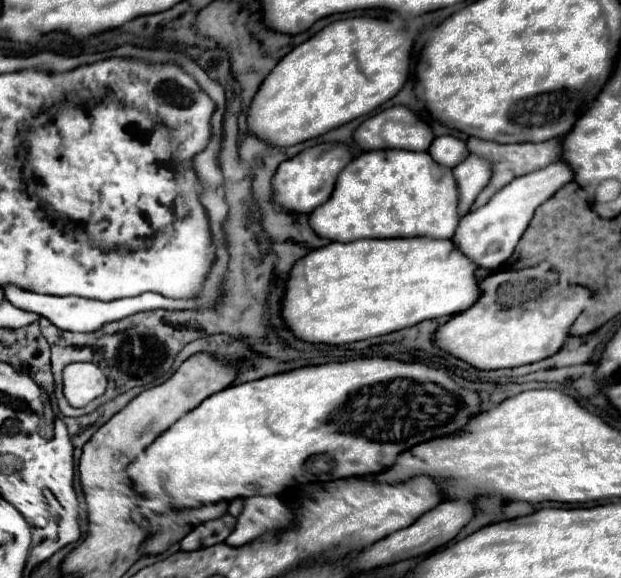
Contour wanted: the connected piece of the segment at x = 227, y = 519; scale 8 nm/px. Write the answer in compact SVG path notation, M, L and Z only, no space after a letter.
M237 498L229 502L229 513L221 519L215 519L215 521L207 521L207 523L201 523L197 525L191 533L187 533L181 541L179 541L179 547L183 551L195 551L199 547L209 547L213 543L221 543L227 539L227 535L233 531L235 527L235 521L242 509L242 498Z

